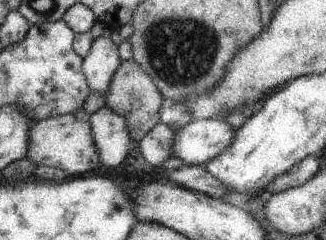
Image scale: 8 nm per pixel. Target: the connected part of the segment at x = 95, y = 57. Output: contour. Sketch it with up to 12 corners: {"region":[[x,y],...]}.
{"region":[[111,37],[95,39],[81,67],[91,91],[106,97],[121,63]]}

